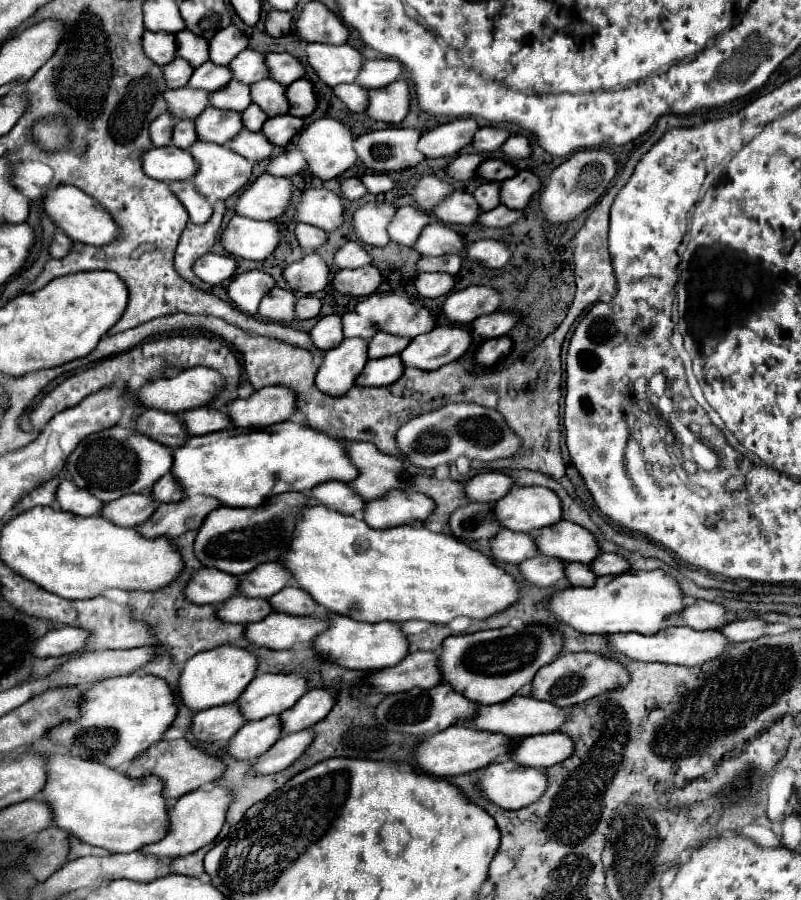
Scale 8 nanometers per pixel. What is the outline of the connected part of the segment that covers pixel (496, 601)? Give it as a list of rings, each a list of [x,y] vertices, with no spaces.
[[[307,505],[301,509],[301,521],[293,531],[293,541],[289,543],[289,549],[281,553],[279,563],[287,567],[295,585],[305,589],[327,611],[367,623],[423,619],[447,625],[459,615],[487,619],[519,599],[519,583],[509,573],[453,535],[433,533],[423,525],[371,529],[363,519],[337,513],[323,505]]]

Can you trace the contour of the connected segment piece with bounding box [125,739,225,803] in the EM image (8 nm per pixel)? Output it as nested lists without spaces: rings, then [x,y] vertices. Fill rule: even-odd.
[[[175,739],[175,741],[153,743],[147,751],[143,751],[139,757],[131,761],[131,765],[125,769],[125,775],[131,779],[139,779],[147,775],[159,777],[163,783],[163,797],[167,803],[171,803],[189,791],[195,791],[199,787],[209,787],[215,779],[221,777],[223,771],[225,765],[221,763],[221,759],[211,757],[209,753],[193,747],[187,739]]]

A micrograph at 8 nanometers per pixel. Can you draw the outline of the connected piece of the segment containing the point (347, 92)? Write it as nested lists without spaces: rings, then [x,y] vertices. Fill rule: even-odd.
[[[347,83],[347,85],[337,85],[333,87],[333,93],[347,105],[349,111],[353,113],[363,113],[367,103],[369,103],[369,95],[365,89],[361,89],[357,83]]]

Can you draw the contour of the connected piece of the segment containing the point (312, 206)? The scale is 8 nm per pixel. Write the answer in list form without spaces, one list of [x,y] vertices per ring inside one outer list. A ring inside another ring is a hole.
[[[307,189],[295,207],[297,221],[301,223],[337,223],[337,225],[317,225],[323,231],[333,231],[343,223],[341,197],[329,189]]]

